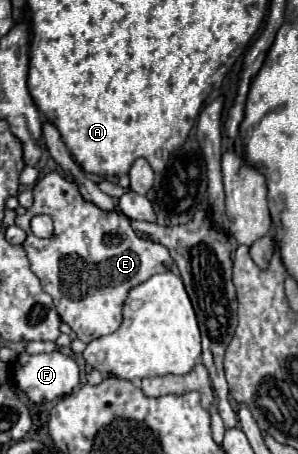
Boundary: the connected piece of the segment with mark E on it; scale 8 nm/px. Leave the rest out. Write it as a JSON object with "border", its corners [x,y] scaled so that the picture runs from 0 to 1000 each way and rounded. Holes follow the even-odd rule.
{"border":[[[188,377],[141,390],[114,407],[107,425],[114,425],[114,452],[94,460],[87,474],[54,478],[54,496],[74,500],[94,518],[94,526],[74,535],[74,544],[94,562],[101,593],[134,615],[141,637],[161,650],[174,650],[201,703],[242,720],[242,729],[262,738],[268,751],[302,756],[322,742],[383,733],[403,720],[409,676],[416,676],[416,663],[430,659],[436,637],[483,623],[490,615],[503,615],[523,601],[570,597],[570,588],[584,584],[577,562],[564,557],[564,548],[550,540],[537,540],[523,531],[497,531],[483,522],[463,522],[423,474],[409,474],[396,465],[349,465],[329,452],[309,452],[302,443],[289,443],[268,430],[255,399],[215,390]],[[134,469],[168,474],[181,487],[181,522],[168,522],[168,526],[134,526],[101,504],[107,478],[121,478]]]}

